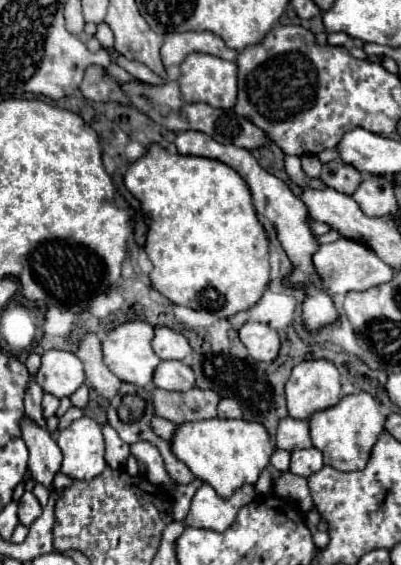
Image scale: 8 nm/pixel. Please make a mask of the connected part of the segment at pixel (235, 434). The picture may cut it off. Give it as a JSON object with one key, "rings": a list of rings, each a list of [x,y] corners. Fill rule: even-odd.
{"rings":[[[222,418],[178,424],[170,440],[170,448],[198,480],[208,482],[222,498],[232,496],[232,492],[244,484],[256,484],[274,452],[268,432],[258,422]]]}

